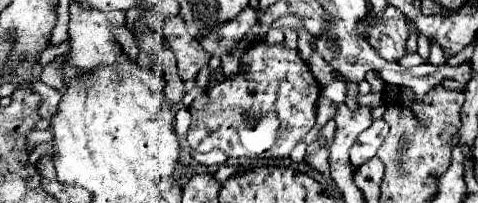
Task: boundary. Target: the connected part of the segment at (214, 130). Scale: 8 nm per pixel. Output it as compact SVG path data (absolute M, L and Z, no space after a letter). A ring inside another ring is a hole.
M254 41L242 55L236 75L214 89L206 89L204 95L190 103L192 125L188 145L198 153L222 149L228 157L288 157L314 127L318 97L320 85L296 49L284 43L268 45L266 41Z

